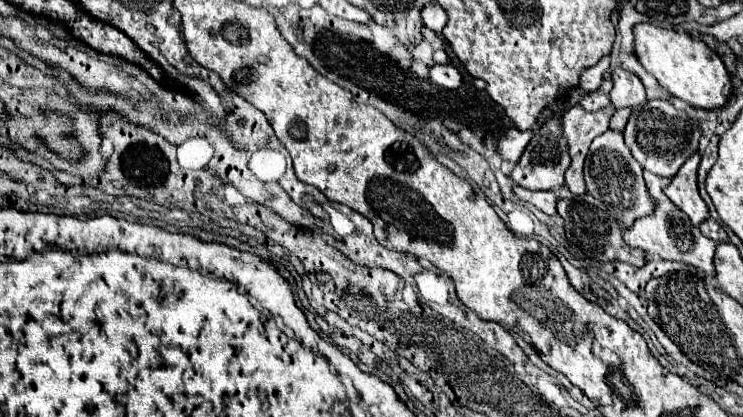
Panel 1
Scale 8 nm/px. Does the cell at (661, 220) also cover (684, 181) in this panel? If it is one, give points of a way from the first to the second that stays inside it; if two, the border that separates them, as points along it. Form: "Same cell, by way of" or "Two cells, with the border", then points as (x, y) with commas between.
Two cells, with the border (671, 178), (670, 184), (663, 190), (664, 195), (680, 211), (686, 213), (687, 218), (690, 218), (690, 221), (696, 227), (699, 227)

